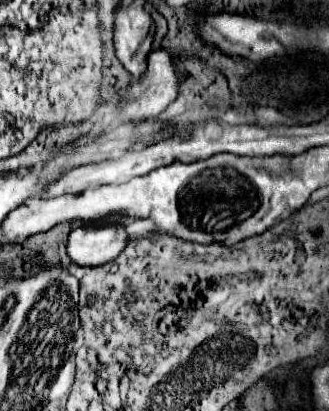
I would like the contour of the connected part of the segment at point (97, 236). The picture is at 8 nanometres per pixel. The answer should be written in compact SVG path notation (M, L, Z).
M83 225L69 233L67 255L79 267L97 267L115 259L127 241L123 225Z

